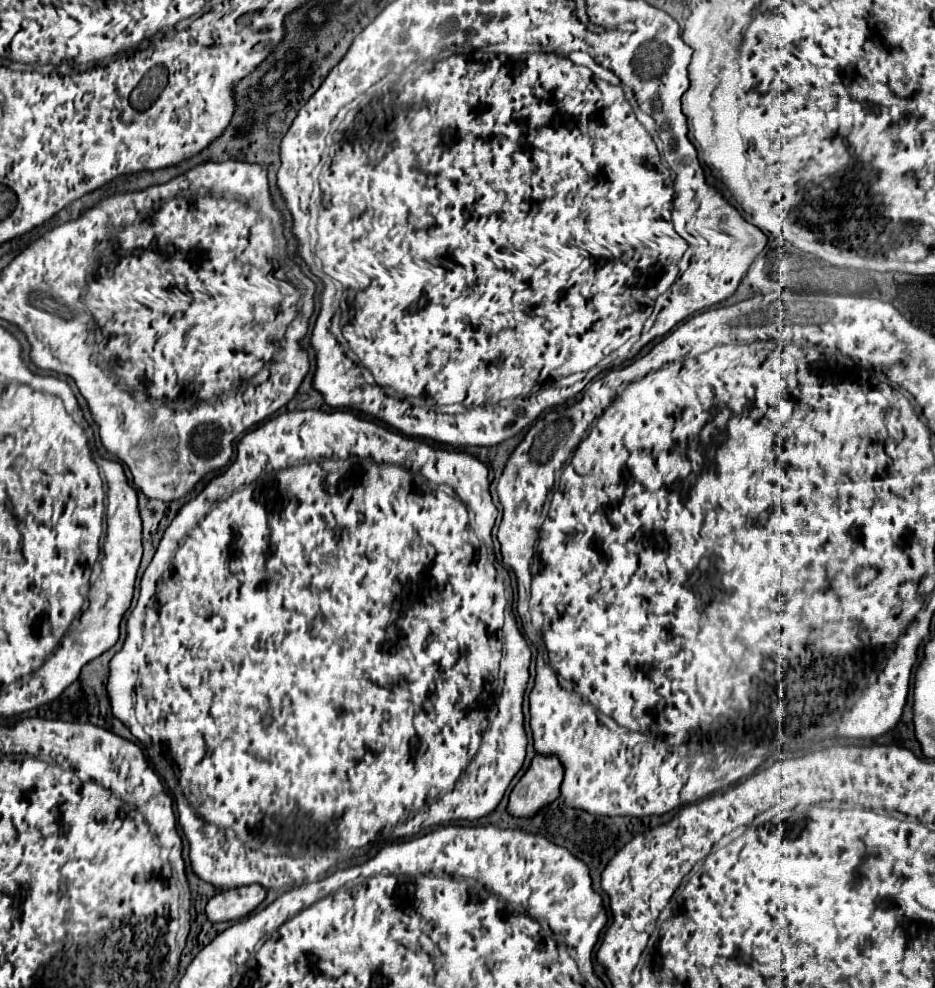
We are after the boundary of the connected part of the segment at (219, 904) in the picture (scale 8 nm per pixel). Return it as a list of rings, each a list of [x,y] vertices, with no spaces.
[[[239,886],[221,890],[207,902],[207,918],[211,922],[231,922],[241,920],[251,914],[265,900],[263,886]]]

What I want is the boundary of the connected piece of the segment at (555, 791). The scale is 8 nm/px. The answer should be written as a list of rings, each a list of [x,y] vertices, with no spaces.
[[[535,754],[529,768],[511,790],[509,814],[535,814],[535,810],[553,802],[559,796],[563,772],[563,764],[555,754]]]

